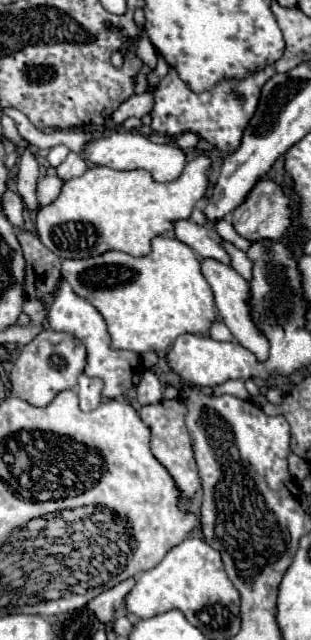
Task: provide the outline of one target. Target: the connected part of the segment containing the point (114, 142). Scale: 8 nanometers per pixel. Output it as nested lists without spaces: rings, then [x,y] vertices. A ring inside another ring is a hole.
[[[111,131],[107,133],[105,137],[97,139],[97,141],[91,141],[85,151],[83,151],[83,157],[97,163],[97,165],[107,165],[111,169],[145,169],[151,173],[151,177],[155,181],[175,181],[187,159],[185,159],[185,153],[175,147],[175,145],[157,145],[157,143],[151,143],[145,135],[141,133],[131,133],[131,131]]]

